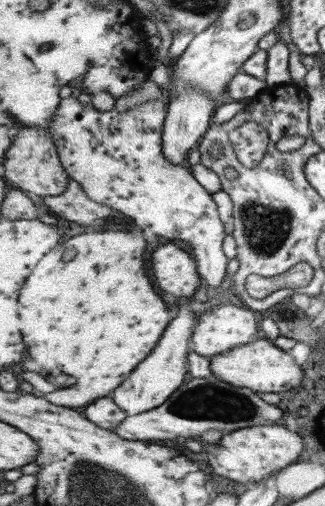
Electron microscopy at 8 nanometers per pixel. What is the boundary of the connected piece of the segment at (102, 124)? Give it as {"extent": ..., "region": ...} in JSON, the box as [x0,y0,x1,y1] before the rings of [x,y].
{"extent":[49,96,230,289],"region":[[[68,96],[62,99],[54,121],[50,123],[49,133],[59,150],[60,161],[64,169],[80,182],[84,192],[93,200],[106,204],[124,215],[134,219],[140,229],[152,231],[166,240],[182,240],[194,249],[201,277],[208,283],[209,289],[222,288],[227,278],[230,259],[224,255],[224,223],[219,212],[215,195],[209,192],[197,179],[191,169],[168,160],[164,154],[163,135],[167,121],[169,98],[150,99],[138,102],[126,113],[115,108],[100,112],[92,105],[81,105],[77,98]]]}

